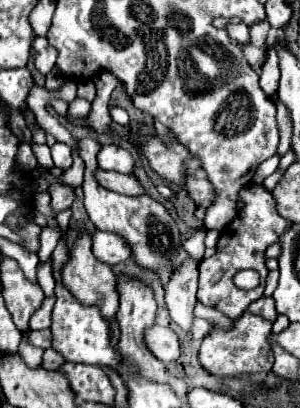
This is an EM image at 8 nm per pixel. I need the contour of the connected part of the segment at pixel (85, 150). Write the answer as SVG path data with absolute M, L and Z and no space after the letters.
M85 137L85 139L79 141L79 155L87 165L85 181L83 181L83 193L85 193L85 209L87 209L87 215L89 215L91 223L101 231L121 235L127 241L135 263L139 267L147 269L147 271L157 273L161 277L161 283L167 283L169 275L177 267L181 267L181 263L185 259L189 259L189 253L183 249L181 233L179 233L179 227L177 227L175 219L171 217L171 213L159 201L155 201L149 195L147 197L127 197L127 195L121 195L121 193L115 193L115 191L109 191L105 187L101 187L93 179L93 171L97 167L95 155L97 155L99 149L101 149L101 145L95 139Z

